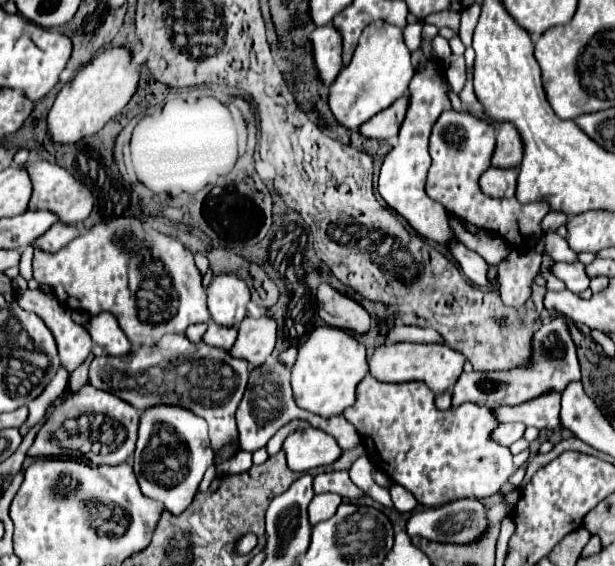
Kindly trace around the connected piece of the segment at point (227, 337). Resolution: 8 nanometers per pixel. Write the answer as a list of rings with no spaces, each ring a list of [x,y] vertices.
[[[209,323],[209,329],[207,329],[207,333],[203,335],[203,341],[207,343],[207,345],[215,345],[215,347],[223,347],[223,349],[231,349],[233,347],[233,343],[235,343],[235,337],[237,337],[237,329],[239,327],[233,327],[233,329],[225,329],[225,327],[221,327],[221,325],[217,325],[217,323]]]

